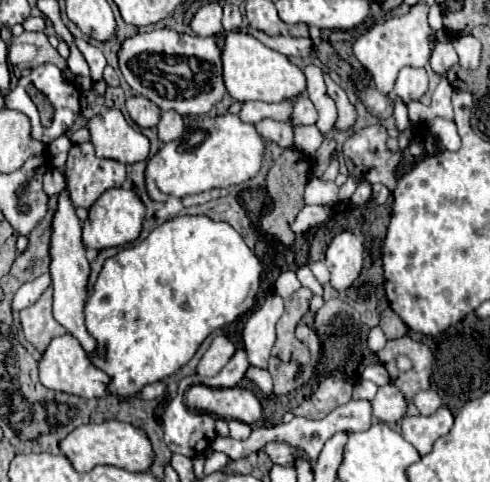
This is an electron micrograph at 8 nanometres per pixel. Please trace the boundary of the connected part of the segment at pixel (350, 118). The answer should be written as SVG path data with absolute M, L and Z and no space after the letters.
M324 72L323 77L326 86L328 86L328 94L332 96L332 100L334 100L336 106L338 106L338 120L336 120L334 128L340 130L340 132L348 132L348 130L352 130L352 126L354 126L354 122L356 122L356 118L358 118L358 116L356 116L356 108L350 104L346 92L332 82L328 72Z

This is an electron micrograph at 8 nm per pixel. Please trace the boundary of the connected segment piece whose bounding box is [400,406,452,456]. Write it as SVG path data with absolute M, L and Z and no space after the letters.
M446 406L438 408L432 416L406 416L402 420L402 438L408 440L422 456L432 450L432 444L448 434L452 428L452 414Z

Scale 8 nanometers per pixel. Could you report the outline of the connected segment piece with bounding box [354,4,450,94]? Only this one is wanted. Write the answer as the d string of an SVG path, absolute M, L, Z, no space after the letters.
M414 4L408 14L398 16L398 18L388 18L386 22L376 24L366 34L362 34L354 44L354 54L362 62L362 66L372 74L376 88L384 94L390 94L400 68L426 66L426 62L438 42L450 42L450 36L446 34L446 30L440 30L434 36L434 30L428 24L428 6Z

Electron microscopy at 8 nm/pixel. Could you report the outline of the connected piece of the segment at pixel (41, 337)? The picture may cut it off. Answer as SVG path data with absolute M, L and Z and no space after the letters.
M46 288L36 304L20 310L20 322L26 340L32 342L40 352L46 350L52 338L66 334L66 328L60 326L52 316L52 288Z

